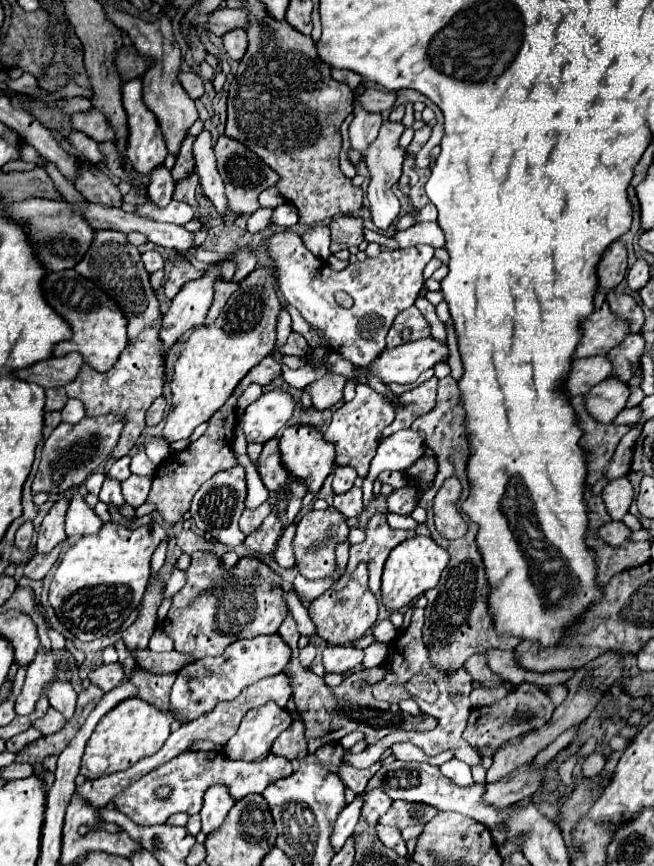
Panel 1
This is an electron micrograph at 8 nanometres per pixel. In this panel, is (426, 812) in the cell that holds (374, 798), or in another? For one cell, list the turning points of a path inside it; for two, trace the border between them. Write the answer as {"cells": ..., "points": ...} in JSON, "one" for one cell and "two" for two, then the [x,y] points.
{"cells":"two","points":[[378,824],[379,819],[391,808],[392,800]]}

